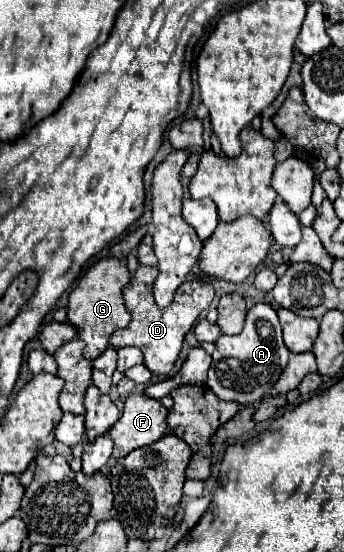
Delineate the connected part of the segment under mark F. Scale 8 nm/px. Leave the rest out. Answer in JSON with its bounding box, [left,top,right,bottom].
[110,395,166,459]

